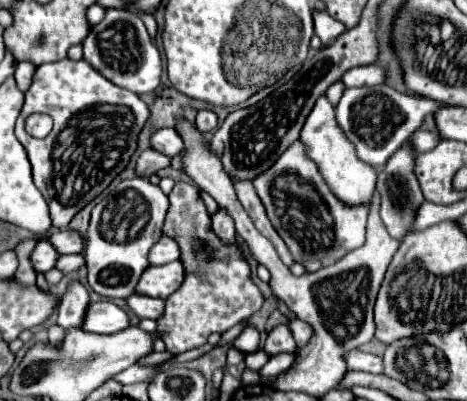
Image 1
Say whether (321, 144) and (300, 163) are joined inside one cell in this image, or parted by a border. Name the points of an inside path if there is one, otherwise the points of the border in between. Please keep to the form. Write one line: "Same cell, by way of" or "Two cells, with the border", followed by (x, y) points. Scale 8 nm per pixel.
Two cells, with the border (300, 139), (305, 144), (308, 156), (320, 168), (320, 172), (329, 189), (343, 203), (350, 206), (370, 206)

